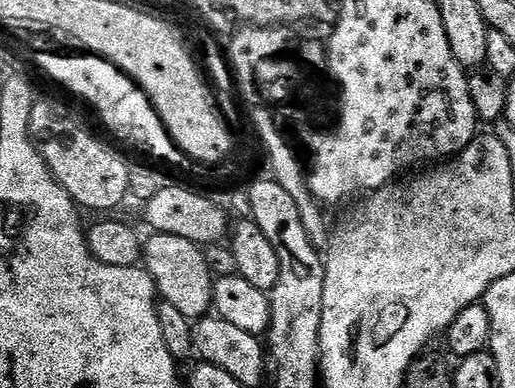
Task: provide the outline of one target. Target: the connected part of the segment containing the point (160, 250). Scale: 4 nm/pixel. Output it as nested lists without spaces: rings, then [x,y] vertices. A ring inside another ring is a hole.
[[[158,233],[152,234],[150,237],[152,238],[151,240],[146,240],[143,243],[141,263],[153,277],[158,298],[173,305],[178,312],[183,313],[190,321],[203,318],[213,307],[211,301],[213,276],[203,256],[203,247],[193,241],[185,241],[185,237],[173,237],[172,235],[161,235]]]

